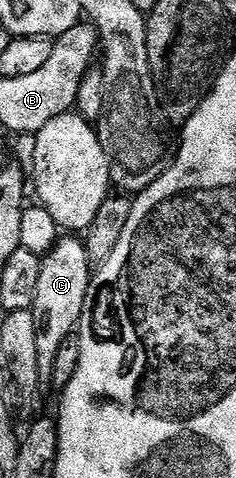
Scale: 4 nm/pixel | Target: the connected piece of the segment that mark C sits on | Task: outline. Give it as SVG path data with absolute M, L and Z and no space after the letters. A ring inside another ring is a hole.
M58 238L56 245L42 258L39 285L35 285L35 301L31 308L35 317L38 377L41 381L48 381L51 377L59 345L63 345L63 341L67 341L67 337L71 337L78 330L83 301L87 301L90 278L91 264L87 257L87 249L80 238Z

